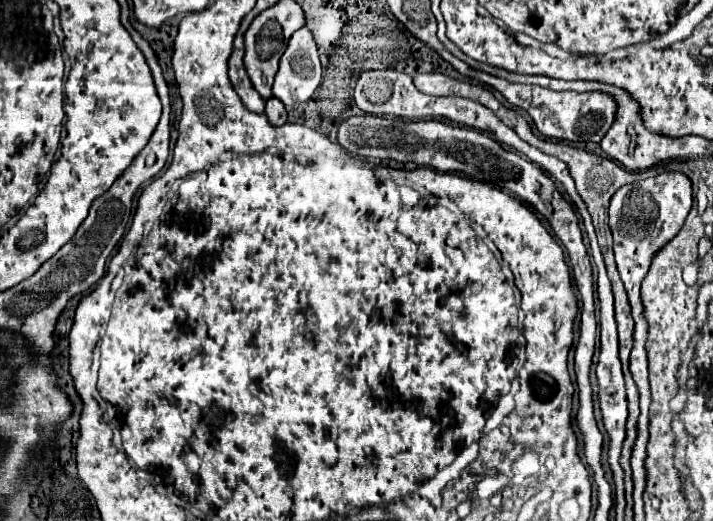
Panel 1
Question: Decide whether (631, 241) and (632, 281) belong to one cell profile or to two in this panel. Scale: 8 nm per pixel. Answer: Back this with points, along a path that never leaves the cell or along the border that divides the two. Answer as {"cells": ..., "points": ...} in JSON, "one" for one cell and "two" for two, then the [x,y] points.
{"cells":"one","points":[[621,262],[627,279]]}

